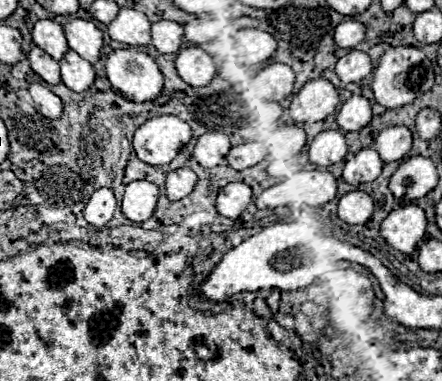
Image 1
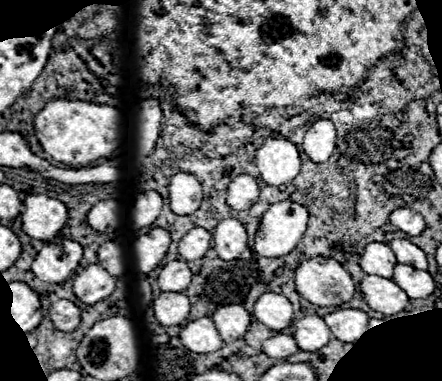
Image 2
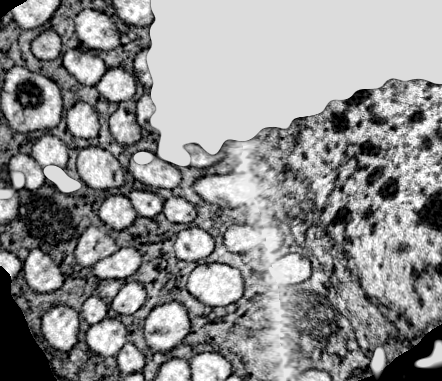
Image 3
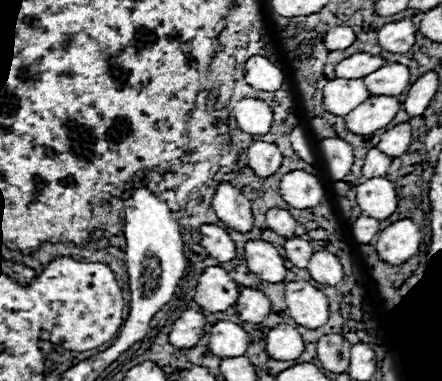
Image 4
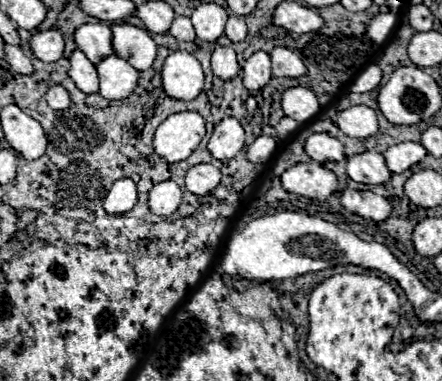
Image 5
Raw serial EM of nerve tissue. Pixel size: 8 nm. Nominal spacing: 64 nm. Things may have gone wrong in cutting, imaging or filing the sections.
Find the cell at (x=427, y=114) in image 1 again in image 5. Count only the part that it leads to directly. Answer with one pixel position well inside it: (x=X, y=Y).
(x=435, y=140)

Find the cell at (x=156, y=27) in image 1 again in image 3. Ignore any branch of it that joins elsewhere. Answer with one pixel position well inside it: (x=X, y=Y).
(x=107, y=336)

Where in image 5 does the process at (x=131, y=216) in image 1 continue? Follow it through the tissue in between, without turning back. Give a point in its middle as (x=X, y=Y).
(x=164, y=199)

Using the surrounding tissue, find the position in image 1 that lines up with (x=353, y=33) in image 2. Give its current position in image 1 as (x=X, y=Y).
(x=31, y=290)

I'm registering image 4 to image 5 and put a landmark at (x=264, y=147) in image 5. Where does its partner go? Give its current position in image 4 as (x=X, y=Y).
(x=282, y=226)

